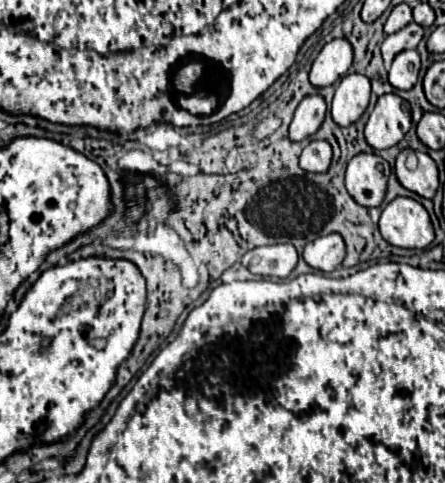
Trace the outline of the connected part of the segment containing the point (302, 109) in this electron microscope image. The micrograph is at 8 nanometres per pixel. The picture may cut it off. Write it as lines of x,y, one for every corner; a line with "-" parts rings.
318,94
306,96
294,112
294,120
290,122
290,128
288,128
288,138
292,142
300,142
300,140
310,138
320,128
324,114
326,114
324,98

